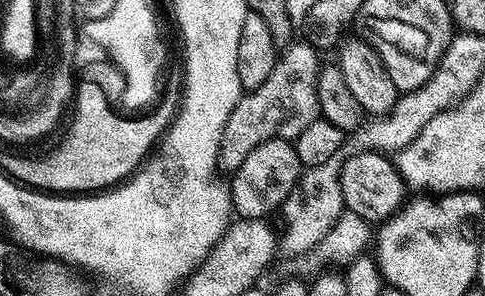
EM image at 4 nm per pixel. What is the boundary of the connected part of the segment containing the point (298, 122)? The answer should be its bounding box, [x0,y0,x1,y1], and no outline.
[216,39,322,173]

